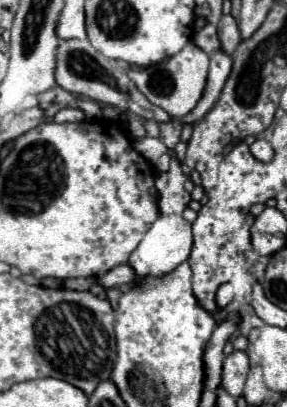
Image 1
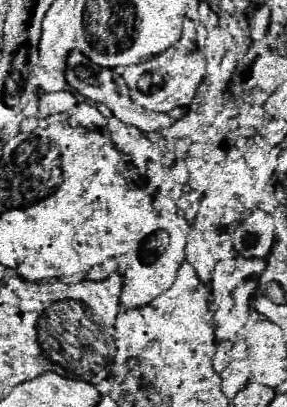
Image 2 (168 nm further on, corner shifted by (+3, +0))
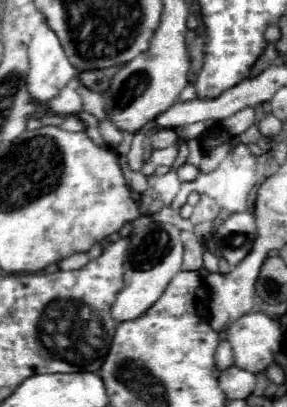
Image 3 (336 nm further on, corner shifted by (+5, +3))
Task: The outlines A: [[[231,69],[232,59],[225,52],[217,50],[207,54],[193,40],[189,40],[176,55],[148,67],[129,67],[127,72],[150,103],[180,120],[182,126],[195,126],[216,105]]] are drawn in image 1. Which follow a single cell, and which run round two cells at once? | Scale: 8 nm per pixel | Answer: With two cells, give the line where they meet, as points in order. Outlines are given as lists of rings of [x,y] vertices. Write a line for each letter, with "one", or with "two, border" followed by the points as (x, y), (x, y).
A: two, border (210, 54), (206, 82), (200, 98), (196, 105), (179, 119)

